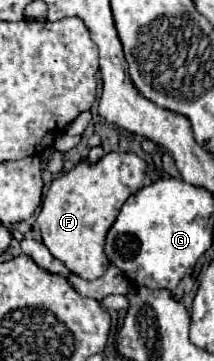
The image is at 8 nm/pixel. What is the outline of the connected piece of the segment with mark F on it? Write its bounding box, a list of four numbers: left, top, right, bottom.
[38,153,148,281]

